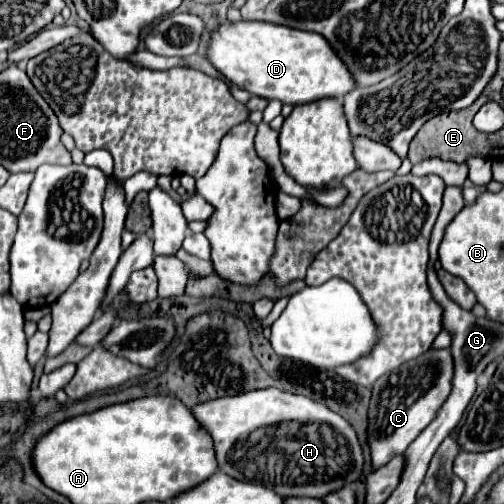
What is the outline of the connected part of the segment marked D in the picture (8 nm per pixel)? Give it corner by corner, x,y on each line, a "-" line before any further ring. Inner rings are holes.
248,20
224,22
210,32
206,58
224,76
226,82
238,86
240,90
246,90
252,96
260,96
266,100
280,100
282,104
292,104
292,106
308,104
308,102
328,98
328,96
342,98
344,94
356,88
356,84
352,84
352,78
348,76
348,70
344,68
344,64
340,64
336,52
328,48
328,42
320,38
320,34
296,30
282,24
248,22

